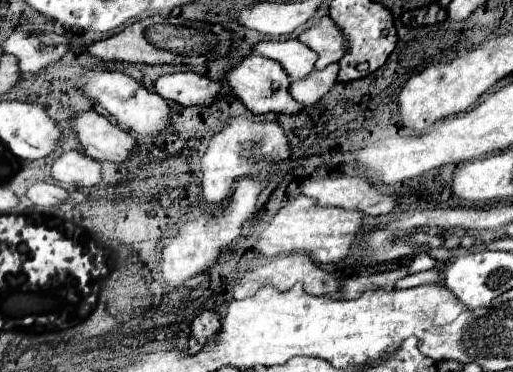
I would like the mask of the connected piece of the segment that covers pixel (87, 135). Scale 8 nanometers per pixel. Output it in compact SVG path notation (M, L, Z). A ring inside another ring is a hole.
M94 111L78 113L72 119L72 127L84 145L84 153L98 161L112 161L122 165L132 157L138 145L128 131L116 127Z

